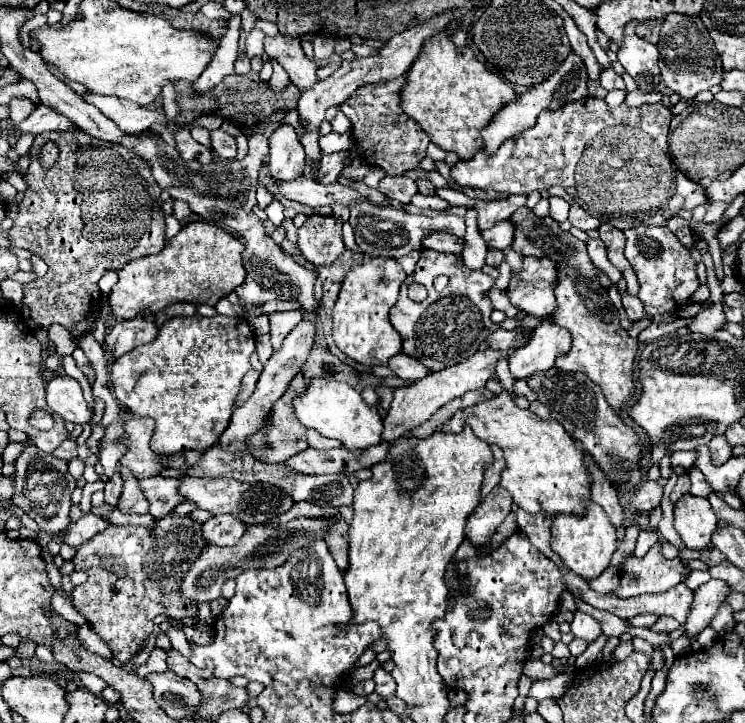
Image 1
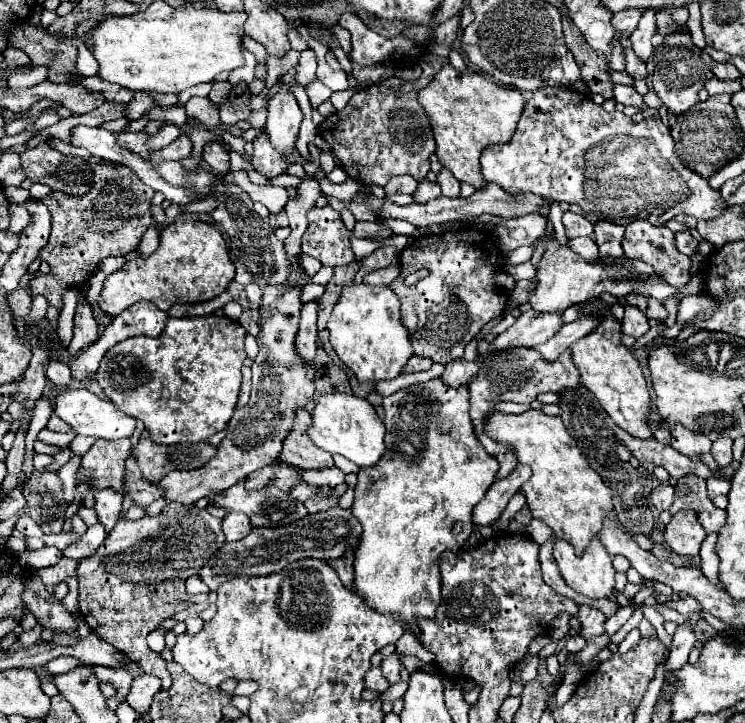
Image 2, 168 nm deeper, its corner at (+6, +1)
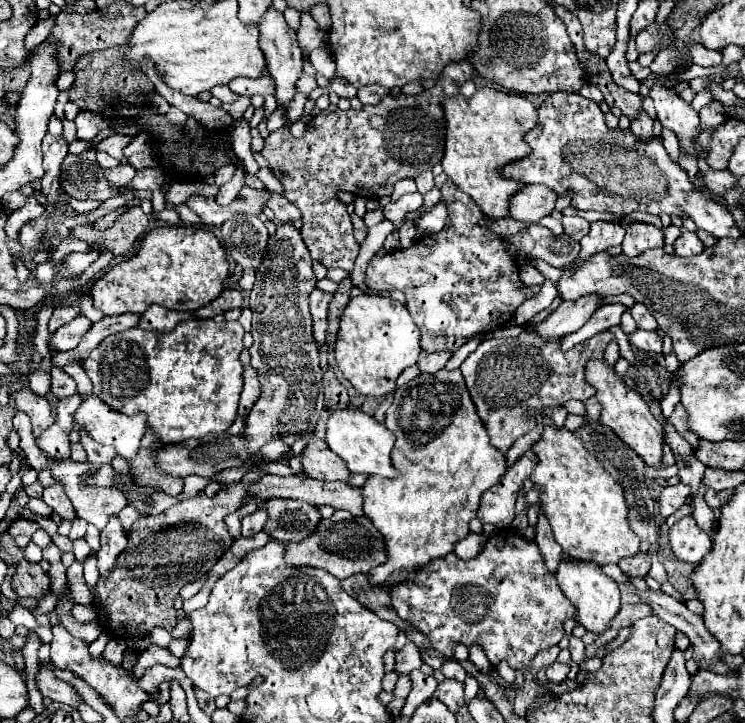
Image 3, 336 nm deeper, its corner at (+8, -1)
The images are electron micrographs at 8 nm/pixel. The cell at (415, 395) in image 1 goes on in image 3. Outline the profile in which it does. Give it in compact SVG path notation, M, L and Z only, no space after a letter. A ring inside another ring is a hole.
M595 293L579 297L577 301L563 301L543 323L537 325L529 323L527 329L539 331L539 335L543 335L545 339L559 339L583 327L601 305L603 305L603 297Z

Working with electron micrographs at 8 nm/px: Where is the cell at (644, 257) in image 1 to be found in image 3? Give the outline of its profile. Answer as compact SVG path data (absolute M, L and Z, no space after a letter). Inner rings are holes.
M631 221L625 229L627 235L623 239L623 253L627 257L635 257L651 247L663 247L663 231L651 223Z

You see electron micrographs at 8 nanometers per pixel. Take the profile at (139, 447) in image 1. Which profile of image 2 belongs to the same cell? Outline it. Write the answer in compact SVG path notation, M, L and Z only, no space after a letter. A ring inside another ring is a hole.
M147 435L131 449L137 459L141 477L149 483L157 483L161 477L175 469L197 469L209 457L215 457L217 447L201 441L193 445L157 445Z

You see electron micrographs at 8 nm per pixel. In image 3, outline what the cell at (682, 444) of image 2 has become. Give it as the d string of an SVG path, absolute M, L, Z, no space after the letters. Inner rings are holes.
M681 403L675 405L675 411L673 411L673 415L669 417L669 423L675 425L675 429L679 431L679 435L683 435L683 439L687 439L693 447L697 447L699 437L689 429L689 423L687 423L687 411L685 411L685 407L683 407Z

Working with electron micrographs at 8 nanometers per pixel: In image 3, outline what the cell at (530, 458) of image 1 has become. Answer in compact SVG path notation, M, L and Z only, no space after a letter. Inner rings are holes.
M545 427L545 433L531 451L539 457L531 479L537 487L545 489L539 495L539 503L563 553L599 565L619 563L619 559L639 553L639 537L629 527L623 487L583 447L581 439L567 429L555 431Z

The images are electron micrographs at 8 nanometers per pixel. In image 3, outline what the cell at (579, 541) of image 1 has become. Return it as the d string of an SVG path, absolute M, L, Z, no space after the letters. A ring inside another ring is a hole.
M571 561L571 563L559 563L557 569L557 581L561 591L565 593L565 597L577 607L575 613L575 621L579 625L583 625L587 631L591 633L603 633L611 619L619 613L621 607L621 595L619 595L619 587L613 579L605 577L601 567L595 563L587 563L587 561Z

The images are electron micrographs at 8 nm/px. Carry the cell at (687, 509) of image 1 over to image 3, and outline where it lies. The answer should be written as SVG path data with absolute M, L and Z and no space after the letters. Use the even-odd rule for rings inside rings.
M683 517L669 529L669 541L673 553L691 565L697 565L711 549L711 537L697 527L693 517Z

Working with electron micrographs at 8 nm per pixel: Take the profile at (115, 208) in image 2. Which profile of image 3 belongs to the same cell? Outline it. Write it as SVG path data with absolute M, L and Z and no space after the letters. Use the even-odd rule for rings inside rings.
M117 165L113 169L105 169L105 177L107 181L113 185L113 187L119 187L119 185L125 185L129 183L133 177L135 177L135 169L131 165Z

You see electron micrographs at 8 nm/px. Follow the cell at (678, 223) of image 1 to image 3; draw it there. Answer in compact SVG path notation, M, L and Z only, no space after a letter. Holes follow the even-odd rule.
M681 227L681 235L673 243L673 251L679 257L693 257L703 251L703 243L699 243L699 237L693 231L687 231L685 227Z

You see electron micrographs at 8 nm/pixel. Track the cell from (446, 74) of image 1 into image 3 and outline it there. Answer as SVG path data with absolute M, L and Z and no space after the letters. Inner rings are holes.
M485 87L469 101L461 95L447 99L443 109L447 115L447 143L441 161L443 171L481 207L489 219L509 217L509 199L521 191L525 183L505 179L501 169L531 153L531 147L525 143L525 135L537 125L537 107L527 97L507 95Z

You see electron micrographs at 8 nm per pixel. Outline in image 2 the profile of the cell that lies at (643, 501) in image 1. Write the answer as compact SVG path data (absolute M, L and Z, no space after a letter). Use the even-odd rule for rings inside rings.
M669 483L657 485L657 487L651 491L649 501L651 501L651 505L653 505L657 511L669 509L669 505L673 503L673 487L671 487Z

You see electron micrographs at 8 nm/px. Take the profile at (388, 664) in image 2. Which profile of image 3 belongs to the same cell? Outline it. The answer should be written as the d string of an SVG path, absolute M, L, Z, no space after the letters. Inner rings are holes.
M407 641L401 651L397 651L397 663L395 663L395 673L397 675L409 675L413 669L421 667L421 653L419 647L413 641Z

